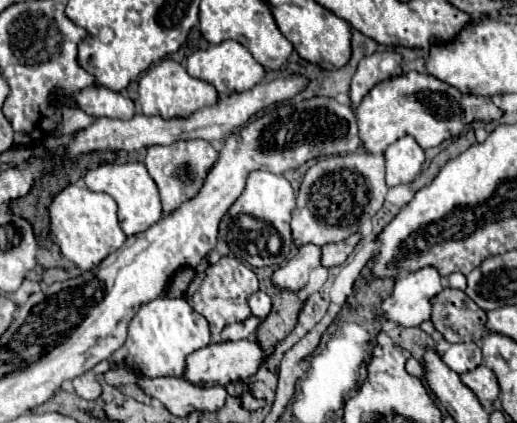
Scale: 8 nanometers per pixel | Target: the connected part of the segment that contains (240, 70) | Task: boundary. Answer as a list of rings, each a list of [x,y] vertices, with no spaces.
[[[224,41],[204,51],[194,51],[186,61],[186,69],[188,69],[188,75],[214,85],[218,93],[224,93],[224,87],[228,91],[248,91],[264,79],[264,67],[238,41]]]

